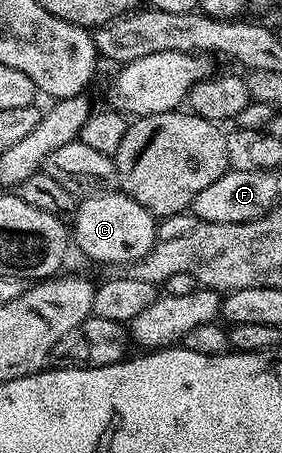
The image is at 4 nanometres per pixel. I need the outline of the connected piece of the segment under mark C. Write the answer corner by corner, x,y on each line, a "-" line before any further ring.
120,191
95,193
86,196
77,206
77,215
71,222
71,241
85,257
102,261
105,265
124,267
143,259
157,238
158,222
135,199

